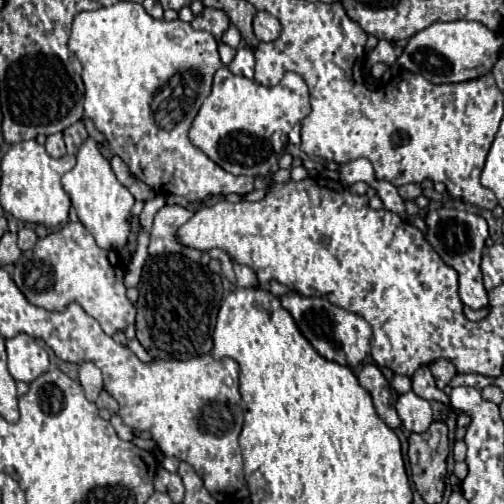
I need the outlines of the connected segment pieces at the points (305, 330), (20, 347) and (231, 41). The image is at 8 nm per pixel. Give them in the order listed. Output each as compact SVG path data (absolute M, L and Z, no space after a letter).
M290 293L290 295L280 297L280 301L282 301L284 309L288 309L292 313L302 335L312 343L312 347L322 357L336 361L340 365L352 367L352 369L358 367L366 359L368 349L370 349L370 339L372 339L372 327L368 325L368 321L364 317L344 311L320 297L302 297L298 293Z
M18 333L6 341L8 371L16 381L32 383L36 377L48 371L48 353L30 335Z
M232 23L228 25L228 29L222 35L222 43L230 45L230 47L238 47L238 43L240 43L240 31Z

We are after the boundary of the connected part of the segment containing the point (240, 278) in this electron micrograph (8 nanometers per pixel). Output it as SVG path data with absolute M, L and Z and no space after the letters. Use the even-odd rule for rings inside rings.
M234 261L234 273L236 273L238 287L256 287L258 285L256 275L254 275L254 271L250 267L244 267L244 265Z

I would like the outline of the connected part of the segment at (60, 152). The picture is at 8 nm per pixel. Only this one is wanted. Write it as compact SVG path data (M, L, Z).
M54 133L46 139L46 151L50 157L64 157L66 155L66 145L64 145L64 139L62 139L62 133Z

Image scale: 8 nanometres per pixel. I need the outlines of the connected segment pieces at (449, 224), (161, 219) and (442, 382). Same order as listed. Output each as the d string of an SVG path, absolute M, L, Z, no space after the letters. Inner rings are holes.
M442 207L442 209L430 211L426 215L426 225L428 225L426 239L430 241L434 251L444 259L444 263L454 267L460 275L460 299L462 299L462 303L472 307L472 309L486 307L488 305L488 293L484 289L482 271L480 271L480 257L482 257L484 243L488 239L488 225L484 221L484 217L474 215L474 213L466 213L466 211L458 211L458 209Z
M164 205L156 217L150 231L150 255L162 255L162 253L176 253L176 241L174 233L180 225L184 225L192 217L192 211L180 207L180 205Z
M438 359L436 363L430 363L430 371L440 389L444 389L450 383L450 379L456 375L456 367L448 363L448 359Z

